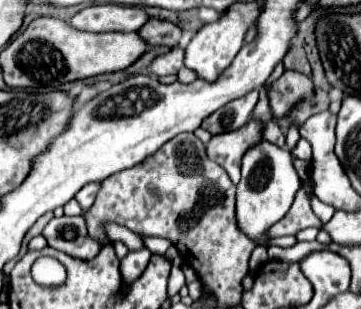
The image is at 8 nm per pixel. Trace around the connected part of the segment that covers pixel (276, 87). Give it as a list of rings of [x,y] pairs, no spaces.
[[[284,71],[270,87],[268,87],[268,101],[272,115],[282,117],[286,115],[300,99],[314,93],[314,83],[310,77],[294,71]]]

